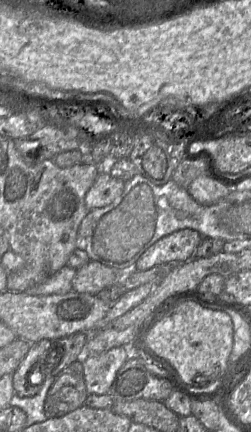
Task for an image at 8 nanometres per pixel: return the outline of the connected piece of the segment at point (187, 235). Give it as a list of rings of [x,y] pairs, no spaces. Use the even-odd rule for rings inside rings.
[[[192,229],[173,232],[150,246],[136,261],[135,269],[144,271],[163,263],[185,263],[194,256],[202,238]]]

